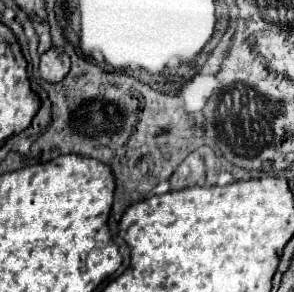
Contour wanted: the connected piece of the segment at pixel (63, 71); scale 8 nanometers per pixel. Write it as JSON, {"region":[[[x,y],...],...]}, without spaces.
{"region":[[[50,48],[42,54],[40,74],[48,82],[60,82],[70,70],[70,58],[62,48]]]}

